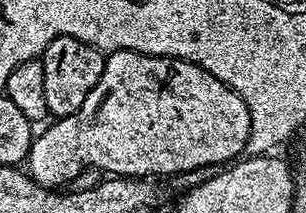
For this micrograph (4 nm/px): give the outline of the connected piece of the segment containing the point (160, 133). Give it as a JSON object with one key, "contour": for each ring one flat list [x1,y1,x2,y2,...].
{"contour":[[112,50,106,55,101,80,93,84,93,92,89,92,78,112,52,121,48,130,34,135,25,170,41,186,63,188,70,178,78,176,82,166,107,170,103,172,111,176,146,179,155,176,151,174,183,174,202,166,219,168,247,150,251,121,245,102,237,92,221,84,217,76,192,62,132,50]]}

